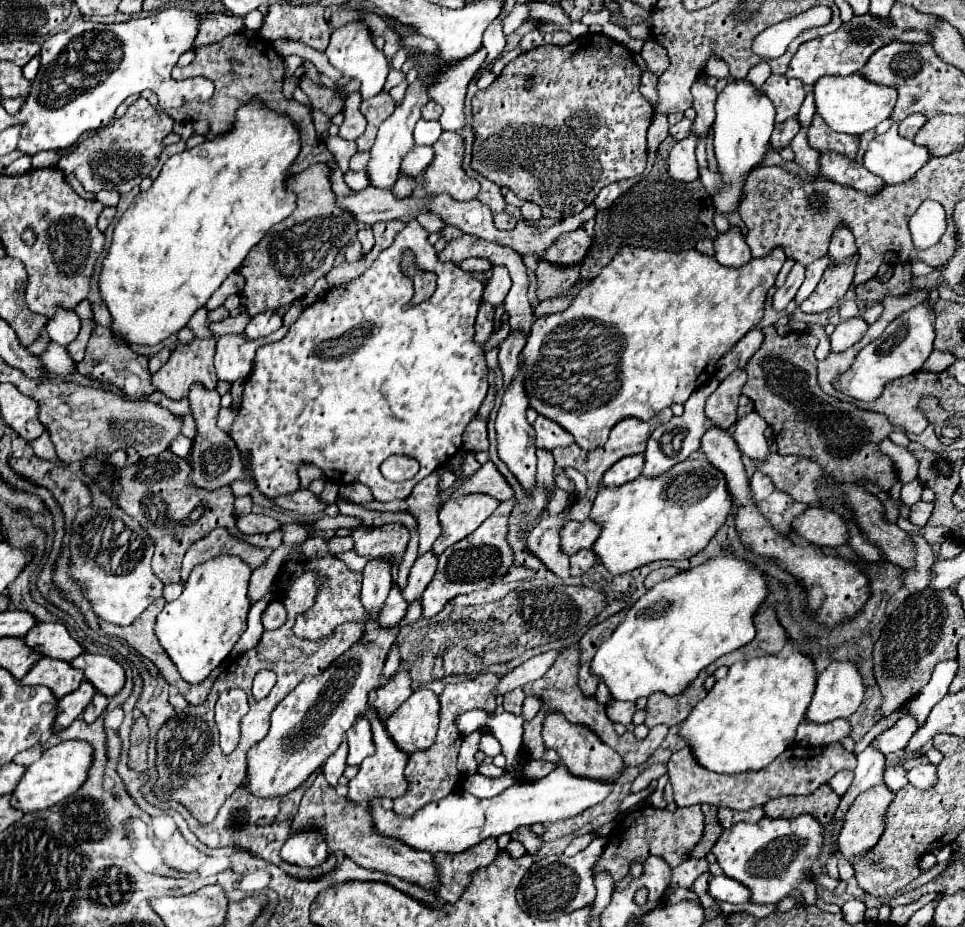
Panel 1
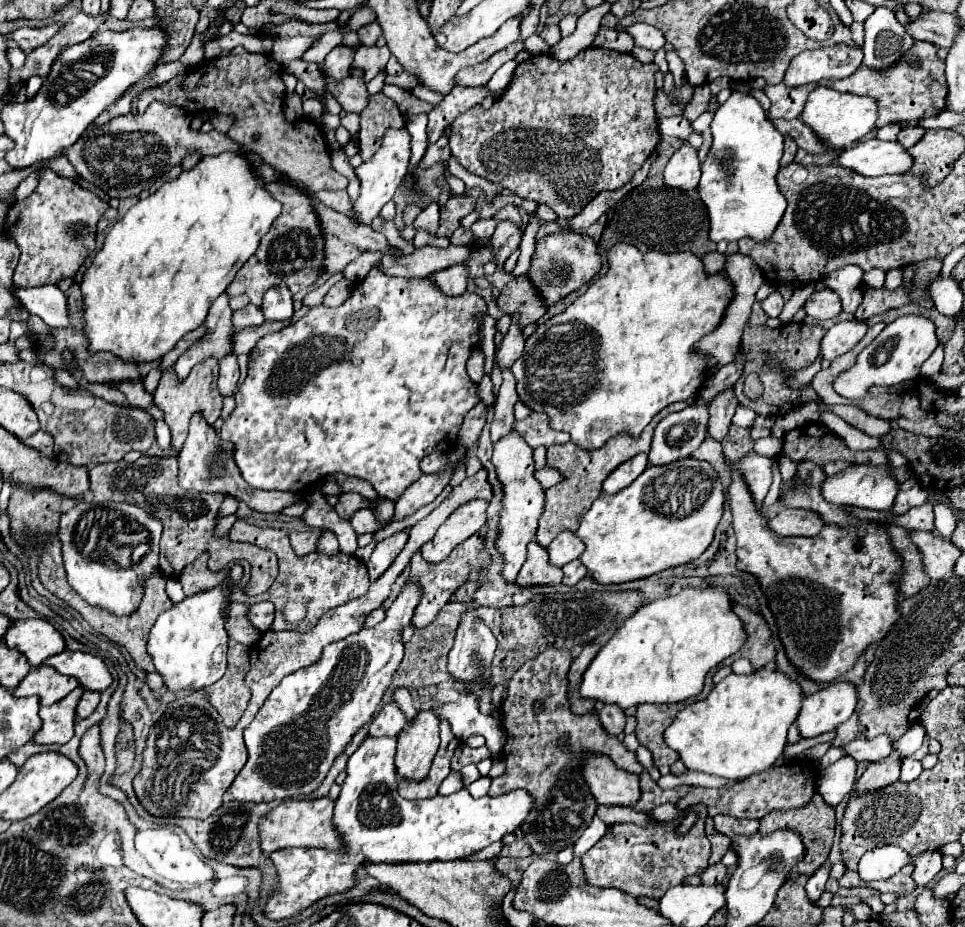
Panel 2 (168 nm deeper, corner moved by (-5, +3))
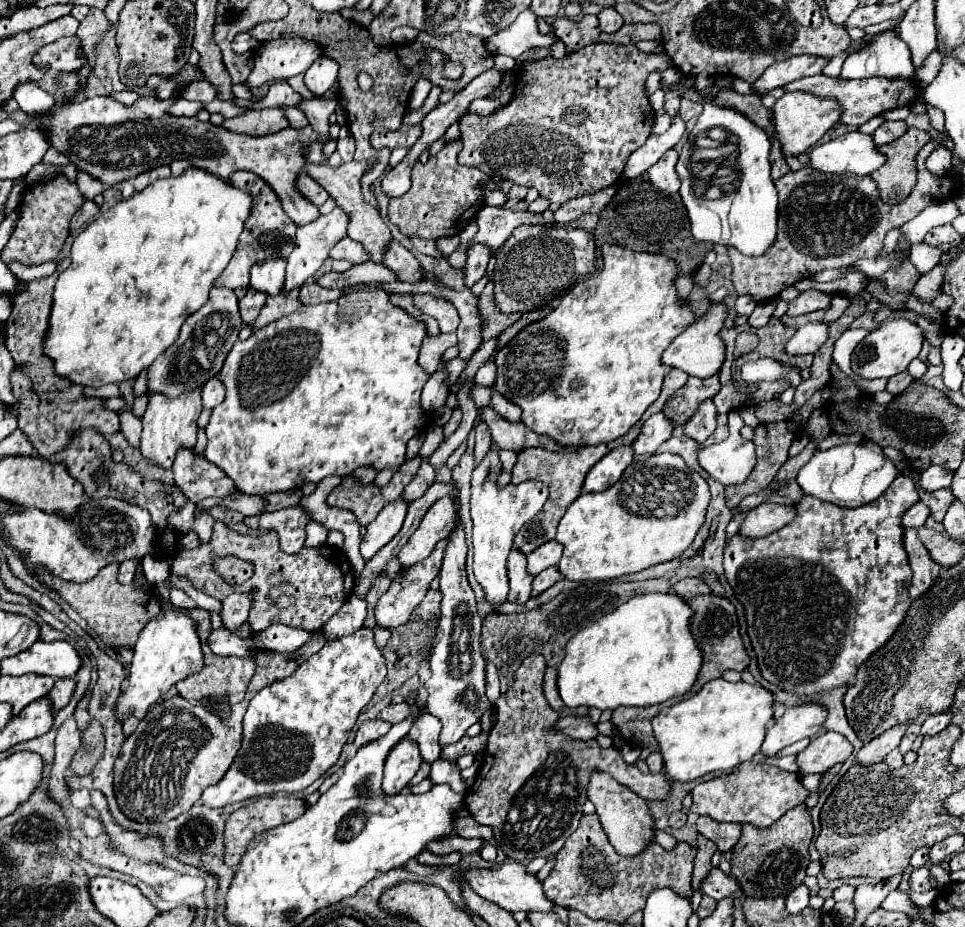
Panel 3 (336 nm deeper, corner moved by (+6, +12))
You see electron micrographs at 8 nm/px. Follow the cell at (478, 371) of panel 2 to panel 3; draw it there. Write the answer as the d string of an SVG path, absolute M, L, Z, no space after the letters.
M449 333L437 335L437 337L425 337L423 345L421 345L421 351L419 351L419 365L429 373L433 375L439 367L439 361L445 353L445 349L449 349L451 345L457 345L458 338L456 333Z

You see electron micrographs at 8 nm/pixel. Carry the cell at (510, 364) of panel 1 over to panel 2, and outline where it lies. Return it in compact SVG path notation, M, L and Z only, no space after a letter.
M504 368L502 376L504 376L504 382L498 390L498 398L494 404L494 422L490 426L492 442L496 442L504 434L508 434L508 430L512 430L512 424L516 422L516 418L514 418L514 404L518 402L516 378L514 378L510 368Z

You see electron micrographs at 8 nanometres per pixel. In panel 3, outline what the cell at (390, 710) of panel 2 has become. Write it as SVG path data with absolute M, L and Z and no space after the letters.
M373 719L373 721L365 721L361 727L359 727L359 731L355 733L355 747L359 749L359 747L363 747L363 745L367 745L367 743L371 743L371 741L377 741L379 737L383 737L387 731L389 731L389 723L387 721L381 721L381 719Z

